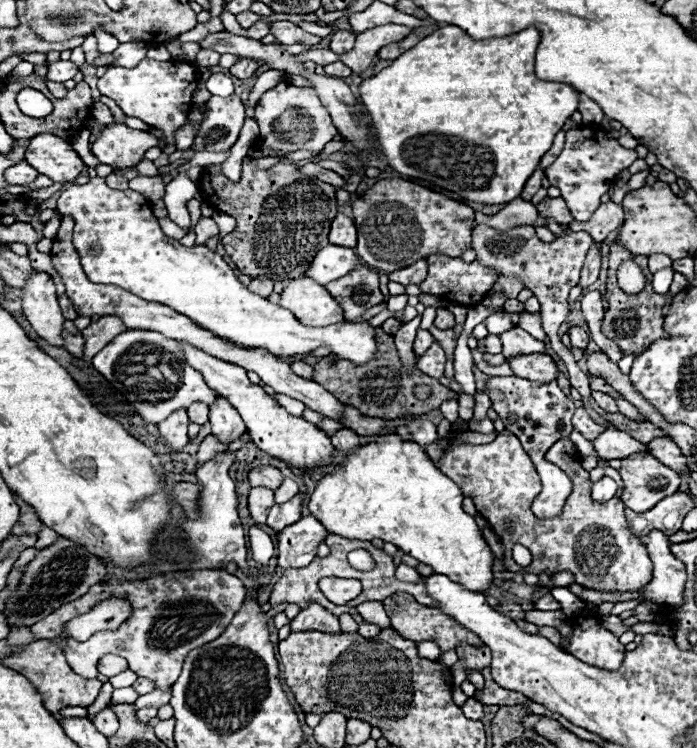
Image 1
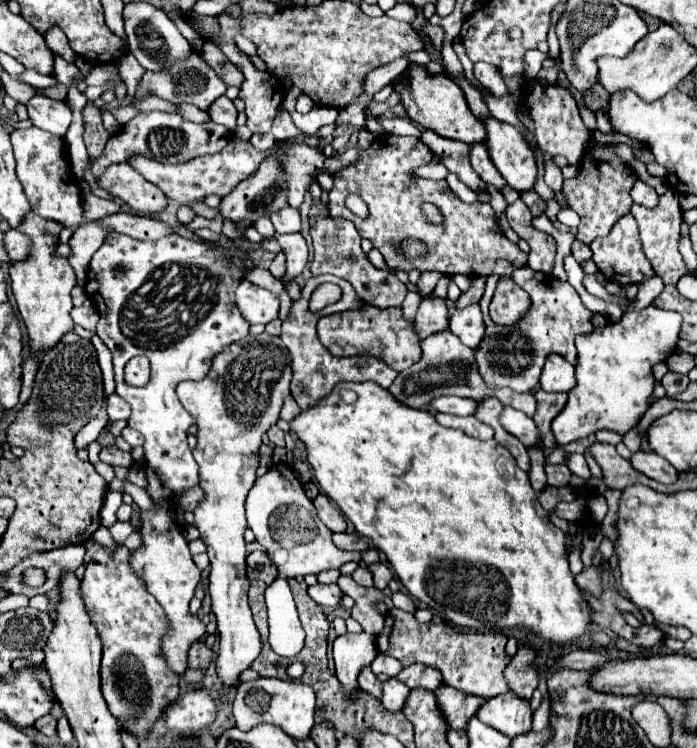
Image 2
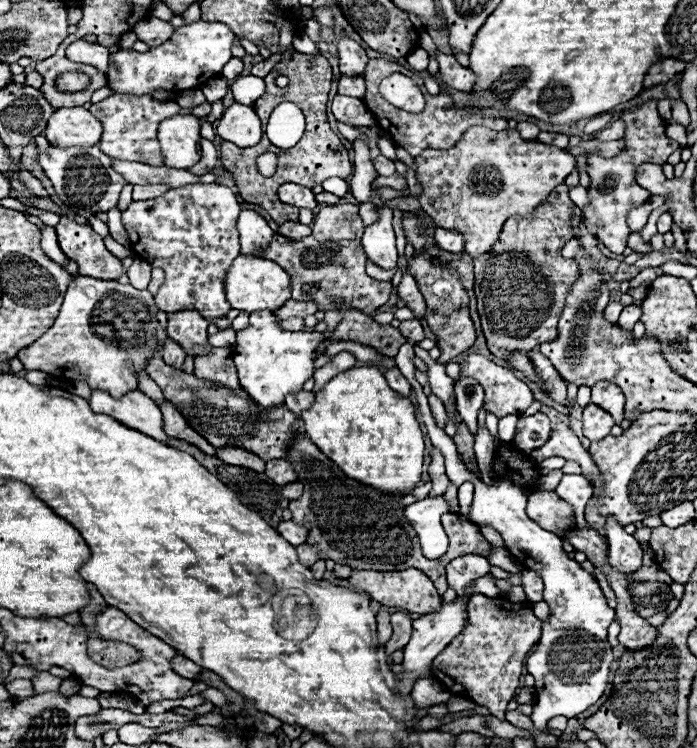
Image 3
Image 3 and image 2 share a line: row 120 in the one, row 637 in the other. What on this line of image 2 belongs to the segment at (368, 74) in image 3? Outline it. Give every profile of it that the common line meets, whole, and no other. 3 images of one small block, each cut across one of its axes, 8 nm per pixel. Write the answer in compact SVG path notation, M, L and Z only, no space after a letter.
M392 608L386 614L382 634L376 636L376 644L380 652L394 656L404 666L422 662L438 668L444 676L444 684L466 690L474 696L494 698L510 690L504 678L504 668L510 664L510 658L506 654L506 636L502 632L470 632L448 622L420 624L414 618L414 612Z

